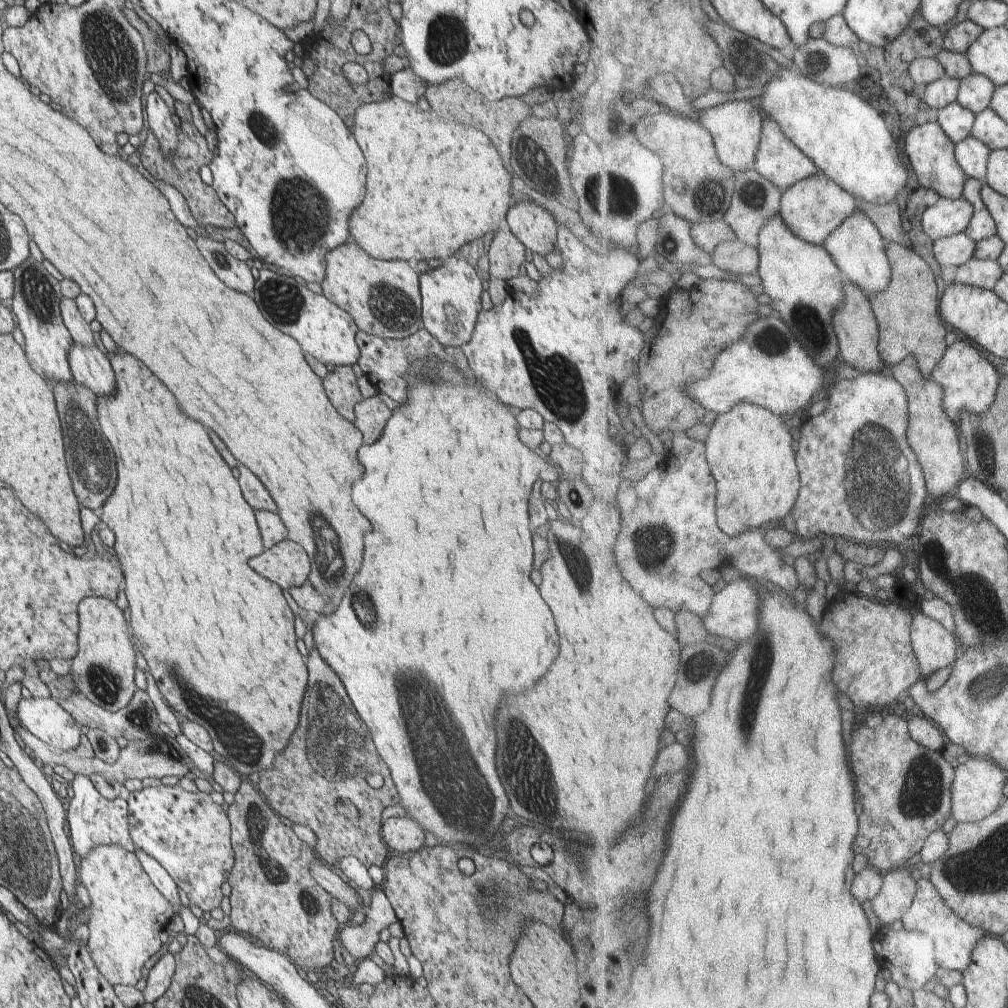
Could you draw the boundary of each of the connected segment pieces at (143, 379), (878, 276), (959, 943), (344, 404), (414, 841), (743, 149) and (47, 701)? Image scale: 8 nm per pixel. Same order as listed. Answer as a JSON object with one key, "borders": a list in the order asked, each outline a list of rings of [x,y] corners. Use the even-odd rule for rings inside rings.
{"borders":[[[[117,348],[116,352],[106,354],[111,362],[116,386],[115,391],[109,395],[97,397],[97,424],[106,440],[112,445],[115,461],[117,462],[117,483],[114,492],[101,506],[100,520],[115,534],[115,543],[112,553],[124,570],[124,592],[130,608],[130,626],[133,630],[133,645],[146,659],[150,674],[162,693],[163,700],[179,718],[193,720],[200,723],[209,733],[214,745],[214,755],[224,758],[226,764],[231,766],[242,778],[252,772],[262,772],[271,769],[276,760],[276,754],[282,752],[298,726],[300,702],[306,692],[308,674],[306,674],[306,655],[301,642],[294,631],[295,614],[290,609],[282,589],[261,574],[256,574],[246,562],[256,555],[264,552],[260,529],[255,517],[255,510],[243,497],[238,479],[234,478],[232,470],[224,464],[222,456],[216,452],[214,444],[208,438],[208,432],[202,424],[192,422],[186,418],[176,400],[172,398],[170,390],[158,380],[157,376],[132,354],[124,349]]],[[[866,210],[854,213],[828,240],[825,245],[839,262],[840,268],[848,273],[848,276],[856,284],[862,285],[870,296],[886,290],[894,282],[894,266],[892,266],[891,255],[889,254],[890,240],[884,236],[883,230],[876,224],[875,220]]],[[[932,877],[920,879],[919,886],[916,902],[912,905],[909,913],[902,919],[904,928],[909,931],[923,932],[933,938],[938,950],[939,964],[942,968],[965,973],[974,960],[975,948],[980,941],[983,941],[988,931],[963,919],[949,905]]],[[[351,366],[335,367],[323,379],[323,387],[334,408],[350,422],[355,422],[355,406],[363,400]]],[[[410,816],[391,817],[381,826],[381,838],[390,850],[413,853],[424,845],[423,828]]],[[[732,100],[704,109],[698,118],[708,130],[715,134],[721,159],[726,165],[741,170],[752,170],[764,138],[766,114],[752,100]]],[[[52,697],[22,698],[16,718],[17,724],[28,729],[36,738],[60,750],[74,752],[80,744],[80,726]]]]}

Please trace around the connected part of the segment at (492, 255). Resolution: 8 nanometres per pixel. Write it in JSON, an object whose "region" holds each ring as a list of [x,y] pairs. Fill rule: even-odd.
{"region":[[[501,228],[494,234],[488,250],[490,278],[507,281],[520,274],[520,268],[527,261],[527,248],[514,236],[514,233]]]}

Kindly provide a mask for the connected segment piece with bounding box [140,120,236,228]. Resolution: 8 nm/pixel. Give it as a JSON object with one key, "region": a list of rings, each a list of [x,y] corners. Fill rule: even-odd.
{"region":[[[179,121],[179,145],[177,152],[172,157],[165,157],[163,150],[157,141],[157,138],[149,131],[148,140],[150,144],[144,143],[142,150],[142,162],[144,168],[148,170],[157,179],[168,182],[177,188],[191,210],[192,216],[196,222],[203,227],[216,226],[216,228],[234,228],[236,227],[233,214],[227,209],[227,206],[220,200],[218,193],[212,185],[205,184],[200,179],[200,167],[209,165],[215,157],[208,149],[206,139],[192,126],[192,124],[184,124],[184,121]]]}

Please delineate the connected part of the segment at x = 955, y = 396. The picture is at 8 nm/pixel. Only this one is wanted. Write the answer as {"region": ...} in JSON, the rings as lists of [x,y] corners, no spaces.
{"region":[[[965,337],[957,340],[946,353],[943,361],[938,365],[933,376],[941,382],[947,390],[946,403],[948,414],[955,420],[960,421],[964,411],[981,412],[990,410],[991,406],[999,397],[1003,374],[984,356],[980,346],[972,344]]]}

